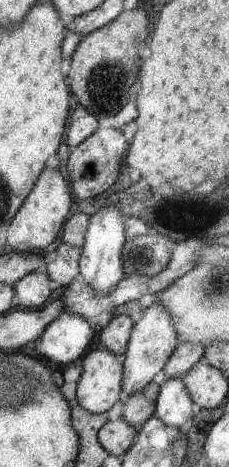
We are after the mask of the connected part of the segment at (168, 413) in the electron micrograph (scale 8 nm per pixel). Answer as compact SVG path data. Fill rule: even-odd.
M182 378L166 380L161 386L160 397L156 401L155 416L168 426L181 428L188 419L194 418L191 398Z

